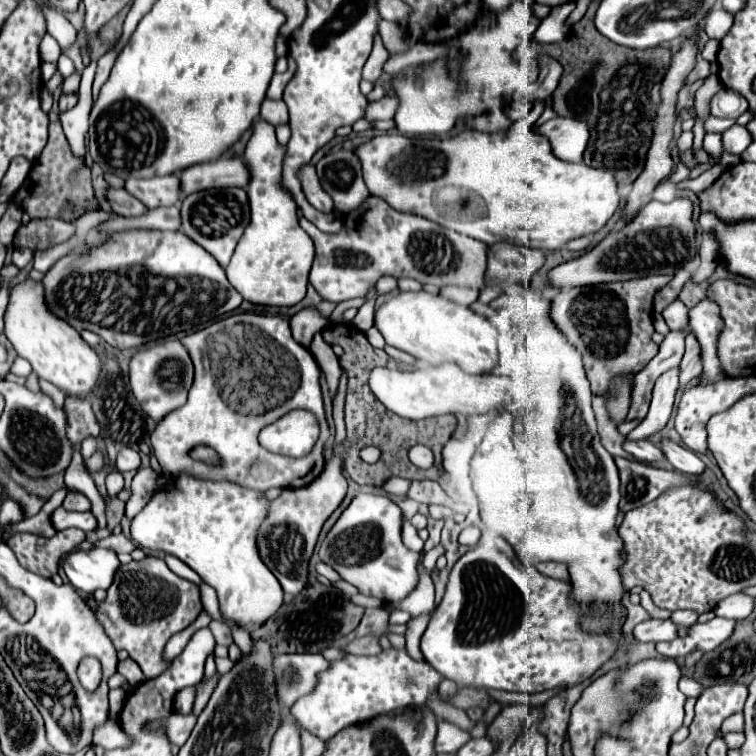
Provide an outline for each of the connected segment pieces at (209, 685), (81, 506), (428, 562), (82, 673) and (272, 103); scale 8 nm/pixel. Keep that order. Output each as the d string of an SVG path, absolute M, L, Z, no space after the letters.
M213 677L213 679L207 681L207 683L201 681L201 683L197 685L197 699L195 699L195 707L193 707L193 713L195 713L195 715L199 715L199 713L203 711L203 705L207 705L207 701L209 701L209 697L211 697L215 685L217 685L217 677Z
M69 491L67 499L63 501L63 507L69 509L69 511L91 511L91 501L83 493Z
M437 545L437 547L431 549L429 553L425 553L425 557L423 557L423 567L425 567L425 571L433 573L433 569L435 569L435 561L437 561L437 557L443 555L443 553L445 553L445 551L443 551L441 545Z
M93 657L83 659L81 665L79 665L79 669L77 669L77 673L79 673L81 685L83 685L87 691L93 691L93 689L99 685L99 681L101 681L101 665L99 665L99 661L95 661Z
M265 99L261 105L261 119L271 121L273 125L287 123L287 105L281 99Z

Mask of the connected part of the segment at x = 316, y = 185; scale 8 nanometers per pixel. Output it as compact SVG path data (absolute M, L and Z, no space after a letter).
M309 165L307 169L303 169L301 181L303 181L303 191L305 191L305 195L307 195L307 201L309 201L315 209L319 209L319 211L323 211L323 213L331 213L331 211L335 209L333 199L331 199L331 195L321 187L319 177L317 177L313 165Z

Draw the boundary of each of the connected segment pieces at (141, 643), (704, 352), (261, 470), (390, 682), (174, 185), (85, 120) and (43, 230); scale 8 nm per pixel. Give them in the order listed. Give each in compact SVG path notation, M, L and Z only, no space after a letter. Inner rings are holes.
M149 555L117 569L111 587L107 589L107 597L97 603L95 617L103 625L113 647L117 651L129 651L129 657L135 659L143 669L145 679L153 679L169 669L163 649L171 635L189 627L201 611L203 605L199 599L199 587L177 577L163 559Z
M699 301L689 311L689 325L691 333L695 335L701 347L701 365L703 373L709 381L723 381L723 369L717 359L717 341L723 331L723 319L719 315L719 305L713 301Z
M241 313L241 315L233 315L225 321L213 323L197 333L185 335L181 339L181 343L185 345L185 349L189 351L189 355L193 359L195 379L189 389L187 403L179 409L171 411L169 415L165 415L157 423L157 427L151 435L153 453L155 453L163 473L165 475L179 475L181 471L189 471L199 477L211 477L211 479L227 477L231 481L239 481L241 485L251 485L253 489L263 489L263 491L273 489L273 487L297 489L297 487L305 487L305 485L313 483L325 467L323 449L331 441L333 435L331 435L327 419L325 419L325 407L323 407L323 397L321 397L321 387L319 387L321 369L319 369L315 357L311 355L311 351L307 347L299 345L291 337L287 317L279 317L279 315L267 317L267 315L255 315L255 313ZM293 409L313 411L319 417L321 429L325 431L325 439L319 439L315 449L307 457L301 457L301 459L269 453L257 443L259 429L277 421L279 417L283 417L285 413L289 413ZM195 445L207 445L207 447L215 449L217 455L221 457L221 467L189 459L187 455Z
M391 645L381 655L365 657L347 653L339 661L331 661L329 669L317 673L313 691L301 697L293 707L291 715L315 737L327 741L341 729L363 723L367 719L385 715L397 707L413 703L425 703L431 693L439 687L443 675L435 671L427 661L415 661L405 647Z
M157 175L151 179L129 177L125 189L149 209L175 205L179 201L179 175Z
M91 61L81 77L81 91L79 91L79 101L73 109L69 109L67 113L61 113L61 127L65 131L67 143L73 151L75 157L79 157L85 163L85 133L87 133L87 125L89 125L89 111L93 105L91 99L91 83L95 77L95 69L97 69L97 61Z
M31 219L27 225L23 225L13 245L15 247L29 247L29 249L47 249L57 243L67 241L75 233L75 227L69 223L63 223L61 219Z

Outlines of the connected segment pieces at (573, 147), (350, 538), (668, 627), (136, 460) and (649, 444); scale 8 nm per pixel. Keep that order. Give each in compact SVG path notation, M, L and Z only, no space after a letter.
M555 117L541 127L535 129L535 133L543 135L551 143L551 151L557 159L579 163L583 157L583 149L587 147L589 129L579 119L571 117Z
M359 493L327 533L319 547L319 557L363 595L379 597L385 603L399 601L417 587L417 565L421 561L421 553L405 547L401 527L403 513L397 503L381 493Z
M647 619L635 625L633 637L639 643L659 643L659 641L673 641L677 637L677 625L673 621L661 621L661 619Z
M129 447L123 449L123 451L117 455L117 469L119 469L119 473L135 471L135 469L139 469L139 465L141 465L139 453L133 451L133 449L129 449Z
M625 441L625 447L639 461L645 461L645 463L667 461L667 457L663 455L663 449L657 443L653 443L653 441Z

